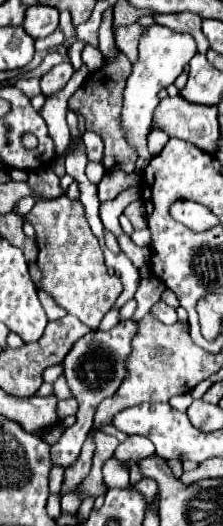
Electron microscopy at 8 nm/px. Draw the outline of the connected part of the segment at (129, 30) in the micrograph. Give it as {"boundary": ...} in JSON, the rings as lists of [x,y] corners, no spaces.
{"boundary":[[[131,24],[131,26],[123,26],[119,30],[115,30],[115,42],[117,48],[123,50],[131,62],[137,60],[137,40],[141,36],[141,26],[139,24]]]}

